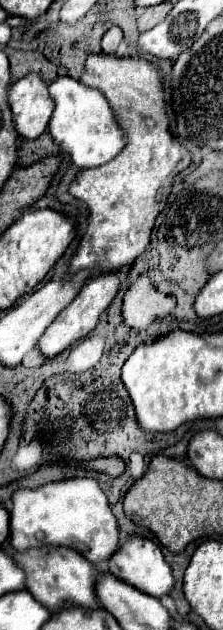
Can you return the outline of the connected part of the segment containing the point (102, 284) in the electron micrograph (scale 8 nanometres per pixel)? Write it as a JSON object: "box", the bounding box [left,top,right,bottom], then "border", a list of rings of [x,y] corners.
{"box":[37,272,123,358],"border":[[[107,272],[107,276],[95,276],[95,280],[87,280],[85,286],[81,288],[81,292],[77,294],[77,298],[53,320],[53,324],[45,330],[45,334],[37,342],[37,348],[41,350],[41,354],[47,358],[53,358],[53,356],[61,354],[63,350],[67,350],[69,346],[73,346],[77,340],[85,338],[97,326],[99,316],[107,310],[107,306],[117,296],[117,292],[121,288],[121,280],[123,280],[123,272],[113,272],[113,274]]]}

